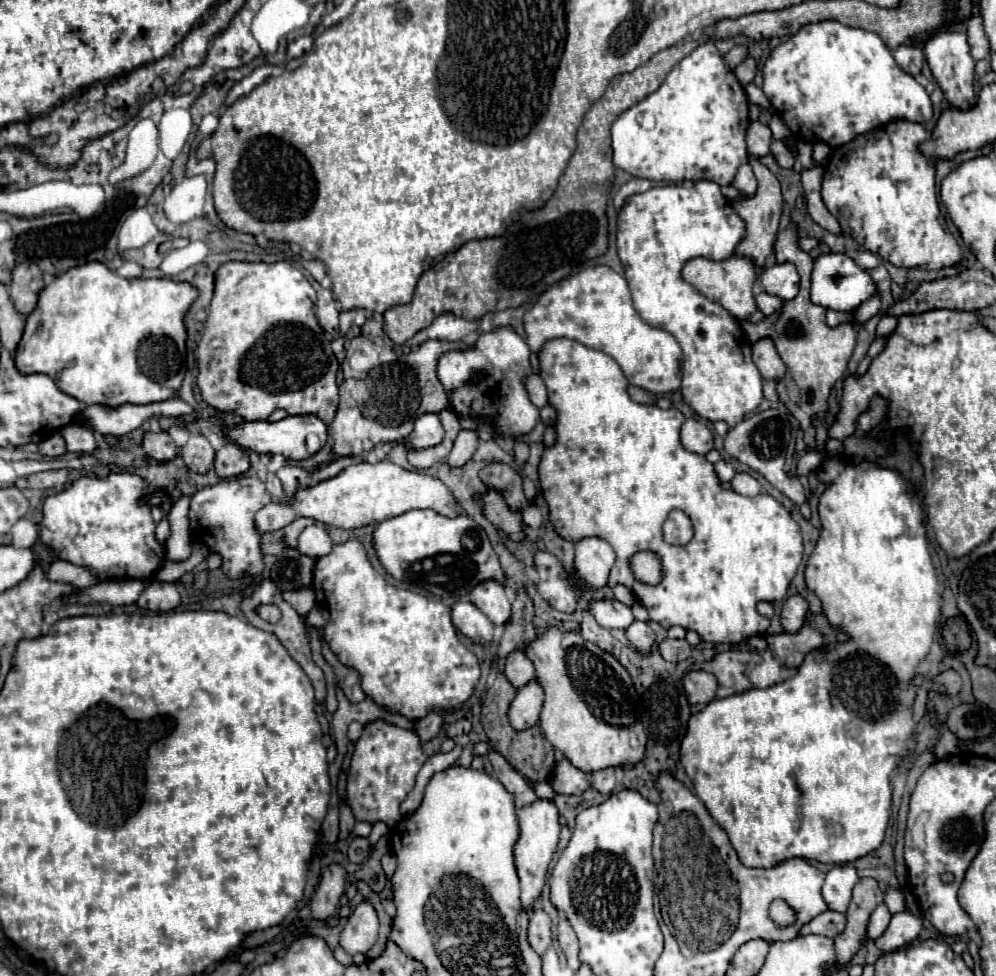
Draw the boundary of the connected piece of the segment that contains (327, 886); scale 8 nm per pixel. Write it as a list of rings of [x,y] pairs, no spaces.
[[[331,864],[325,870],[323,880],[313,894],[313,900],[311,900],[313,918],[317,918],[317,920],[331,918],[337,910],[337,904],[339,904],[339,898],[343,896],[343,890],[345,890],[345,870],[339,864]]]

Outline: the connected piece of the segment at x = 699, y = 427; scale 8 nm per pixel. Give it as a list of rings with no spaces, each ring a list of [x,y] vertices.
[[[685,420],[681,426],[681,444],[685,450],[693,452],[693,454],[701,454],[705,456],[711,448],[713,448],[713,436],[711,430],[701,424],[699,420]]]

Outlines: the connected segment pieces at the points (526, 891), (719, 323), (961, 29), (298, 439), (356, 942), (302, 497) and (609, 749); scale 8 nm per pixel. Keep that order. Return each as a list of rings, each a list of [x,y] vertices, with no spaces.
[[[537,800],[531,806],[521,808],[517,812],[517,816],[519,816],[521,834],[515,844],[515,866],[519,870],[519,880],[521,880],[523,912],[531,912],[535,900],[541,898],[541,892],[545,886],[545,874],[547,874],[547,868],[549,868],[553,854],[557,850],[557,844],[559,844],[561,824],[559,824],[557,806],[555,806],[555,802],[549,802],[549,800]]]
[[[699,180],[691,188],[683,186],[655,186],[643,194],[635,194],[619,212],[617,220],[617,250],[625,268],[625,278],[633,296],[633,306],[651,326],[667,330],[677,338],[683,348],[683,382],[681,396],[695,414],[705,420],[723,420],[729,426],[739,424],[751,414],[763,400],[761,374],[751,360],[751,344],[745,338],[739,322],[719,304],[677,304],[677,282],[681,280],[681,268],[687,260],[703,256],[709,260],[725,260],[735,254],[737,244],[745,236],[745,222],[721,194],[719,184],[711,180]]]
[[[955,24],[949,28],[943,28],[939,32],[935,32],[929,42],[925,44],[925,58],[927,64],[939,84],[939,88],[943,90],[945,100],[957,108],[957,110],[969,110],[971,106],[975,106],[977,102],[977,92],[975,92],[975,74],[973,74],[973,58],[969,54],[969,44],[967,44],[967,34],[965,34],[965,26],[963,24]]]
[[[299,414],[299,416],[287,416],[279,422],[267,422],[267,420],[257,420],[257,422],[241,422],[235,426],[225,426],[225,436],[231,442],[237,442],[241,448],[253,450],[257,454],[281,454],[287,460],[307,460],[311,454],[305,450],[305,436],[307,434],[317,434],[321,444],[327,442],[327,426],[313,414]]]
[[[363,898],[357,908],[351,912],[343,932],[341,932],[341,946],[349,954],[365,954],[375,942],[379,932],[379,920],[373,904]]]
[[[383,460],[377,464],[361,462],[355,466],[349,466],[331,480],[319,482],[317,486],[307,490],[299,490],[291,506],[267,504],[255,514],[253,522],[257,532],[261,534],[269,530],[279,530],[299,516],[309,516],[327,526],[349,530],[349,528],[367,526],[371,522],[377,524],[391,516],[401,516],[415,508],[431,508],[447,518],[455,518],[463,512],[457,504],[457,498],[449,490],[449,486],[445,486],[439,478],[423,474],[423,472],[415,472],[415,470],[405,470],[389,460]]]
[[[549,628],[545,634],[539,634],[525,652],[533,660],[537,678],[545,688],[545,704],[539,726],[551,746],[563,752],[573,766],[583,772],[597,772],[617,766],[635,766],[643,758],[647,736],[643,724],[635,718],[637,694],[629,672],[609,652],[603,652],[599,646],[583,640],[575,632],[561,632],[559,628]]]

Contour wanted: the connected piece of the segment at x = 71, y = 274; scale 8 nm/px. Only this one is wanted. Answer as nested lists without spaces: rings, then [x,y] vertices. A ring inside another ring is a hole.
[[[89,262],[77,268],[69,268],[65,274],[61,274],[59,278],[55,278],[49,286],[43,288],[43,292],[39,294],[39,302],[33,314],[27,316],[27,326],[25,326],[25,334],[17,346],[17,356],[15,356],[15,366],[23,372],[23,374],[33,374],[33,372],[41,372],[47,374],[49,378],[53,378],[60,390],[77,400],[91,406],[91,404],[109,404],[111,408],[117,408],[121,404],[151,404],[151,402],[163,402],[169,400],[177,394],[177,390],[181,388],[183,376],[185,376],[185,340],[187,340],[187,330],[185,330],[185,314],[189,310],[189,306],[195,302],[195,298],[199,296],[197,288],[189,282],[173,282],[169,278],[127,278],[117,276],[115,272],[111,272],[103,262]]]

